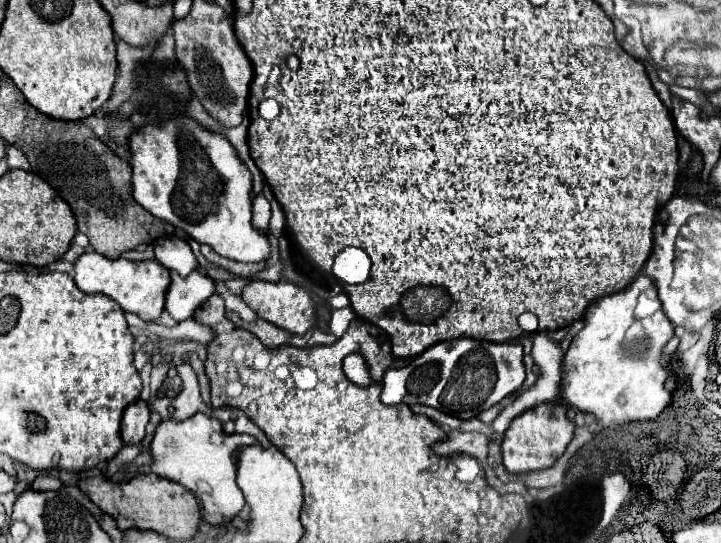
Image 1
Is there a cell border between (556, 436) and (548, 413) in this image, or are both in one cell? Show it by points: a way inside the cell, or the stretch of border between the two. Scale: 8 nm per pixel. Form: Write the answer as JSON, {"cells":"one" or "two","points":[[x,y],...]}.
{"cells":"one","points":[[545,428]]}

